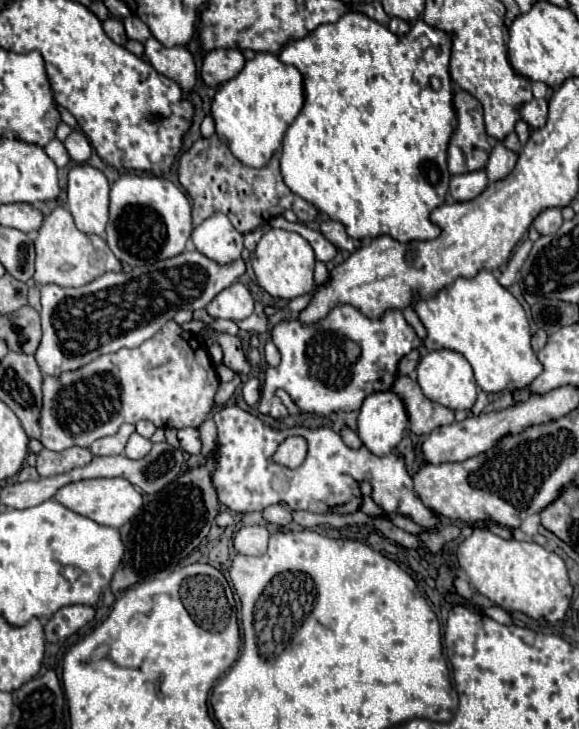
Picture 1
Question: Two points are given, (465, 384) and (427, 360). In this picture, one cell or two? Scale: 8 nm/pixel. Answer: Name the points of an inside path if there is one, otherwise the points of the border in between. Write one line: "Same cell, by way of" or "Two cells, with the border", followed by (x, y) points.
Same cell, by way of (450, 386), (440, 369)

